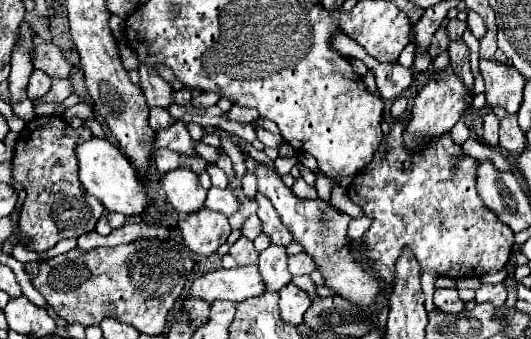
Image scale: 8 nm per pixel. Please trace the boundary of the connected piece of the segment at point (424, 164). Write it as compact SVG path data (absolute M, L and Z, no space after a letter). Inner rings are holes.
M397 122L389 138L381 142L375 158L371 164L361 170L351 186L349 186L349 196L353 202L357 202L365 216L373 218L371 228L363 234L363 244L365 244L365 256L369 258L369 266L375 270L377 278L385 280L391 284L393 272L395 272L395 262L401 254L403 246L409 246L413 256L421 264L421 272L435 272L439 276L449 276L449 278L461 278L461 276L483 276L489 270L501 270L511 258L513 252L513 232L501 220L481 202L481 198L475 192L475 164L477 160L471 156L461 156L461 146L451 140L449 134L439 136L431 142L427 142L425 148L419 152L407 154L405 156L405 146L403 146L403 122ZM409 160L413 162L411 170L403 168L403 162Z

